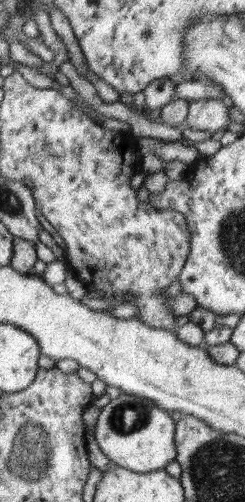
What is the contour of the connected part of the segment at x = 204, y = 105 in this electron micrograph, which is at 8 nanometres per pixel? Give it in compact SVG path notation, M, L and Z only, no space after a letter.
M221 99L189 100L189 110L185 122L195 130L213 134L225 128L229 121L229 107Z

